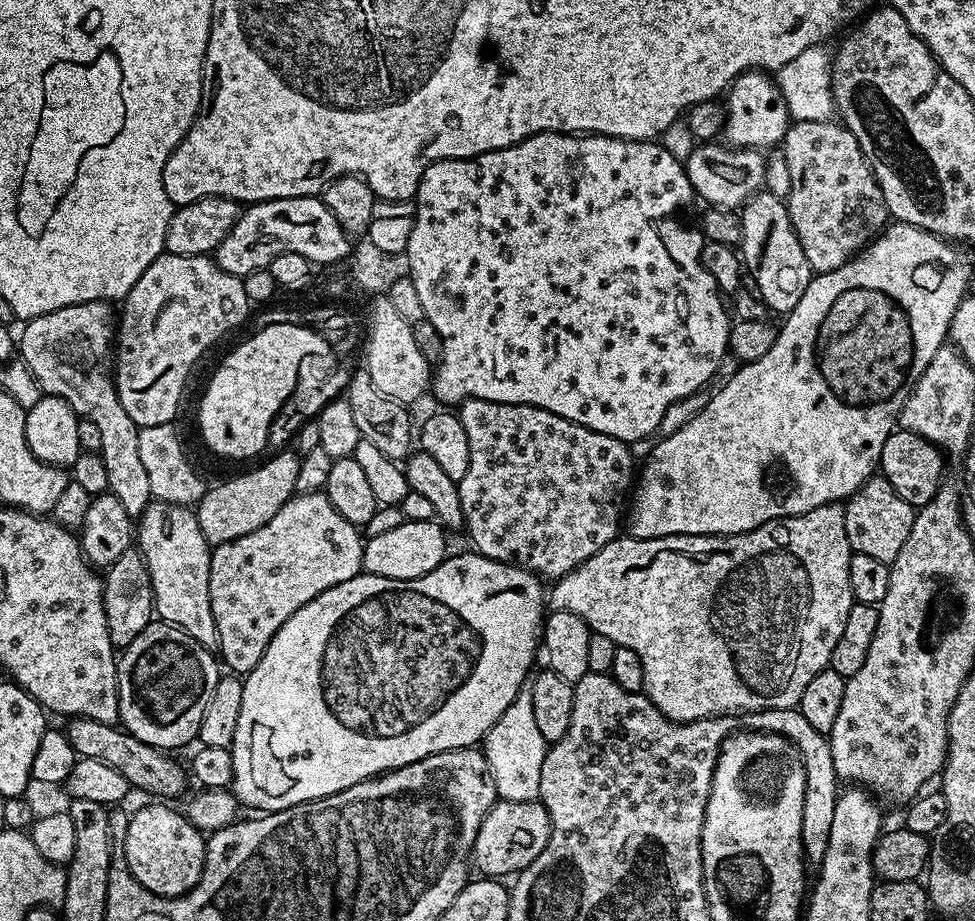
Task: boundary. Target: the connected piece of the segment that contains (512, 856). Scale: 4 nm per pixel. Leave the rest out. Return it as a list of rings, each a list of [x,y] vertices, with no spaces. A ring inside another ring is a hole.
[[[497,799],[478,830],[478,838],[472,847],[471,863],[475,871],[476,868],[480,871],[477,873],[481,877],[511,877],[523,872],[526,866],[530,866],[530,862],[534,862],[534,858],[538,858],[538,854],[542,854],[551,833],[550,814],[539,799],[526,802]]]

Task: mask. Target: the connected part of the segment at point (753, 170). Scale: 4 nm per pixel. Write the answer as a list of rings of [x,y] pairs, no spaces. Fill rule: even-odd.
[[[700,142],[693,147],[686,161],[688,181],[693,193],[699,199],[701,196],[705,200],[705,205],[736,210],[745,204],[749,196],[764,188],[765,159],[765,153],[755,147],[733,147],[720,142]]]

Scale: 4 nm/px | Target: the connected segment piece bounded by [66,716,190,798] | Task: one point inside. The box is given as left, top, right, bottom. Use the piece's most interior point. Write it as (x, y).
(154, 770)

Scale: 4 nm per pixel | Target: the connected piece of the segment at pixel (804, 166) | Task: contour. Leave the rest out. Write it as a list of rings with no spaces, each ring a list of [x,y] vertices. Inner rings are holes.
[[[835,119],[818,122],[797,120],[789,123],[782,141],[782,151],[786,166],[790,166],[790,194],[786,197],[788,213],[798,234],[798,242],[802,242],[806,262],[810,262],[813,273],[816,274],[838,270],[838,266],[851,260],[856,253],[864,251],[889,223],[886,198],[880,183],[872,173],[868,159],[862,154],[862,146],[858,146],[858,138],[854,138],[851,130]]]

